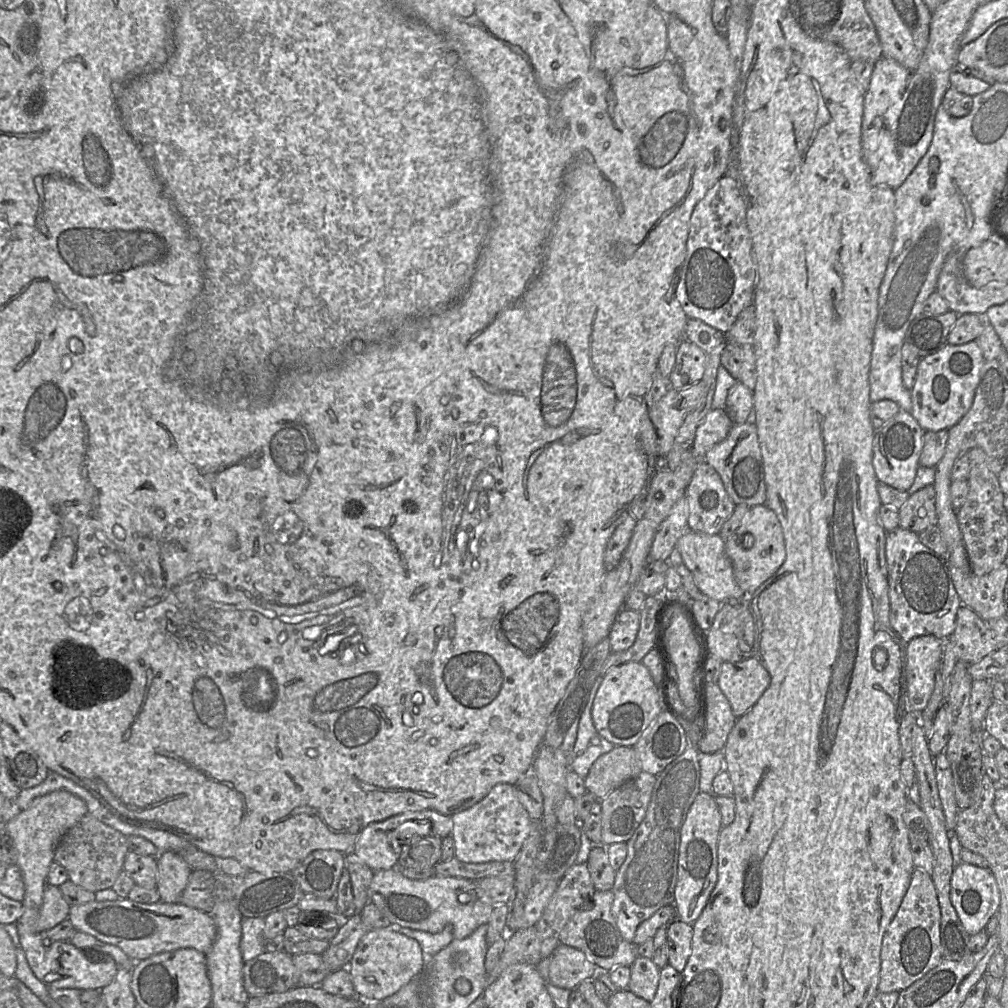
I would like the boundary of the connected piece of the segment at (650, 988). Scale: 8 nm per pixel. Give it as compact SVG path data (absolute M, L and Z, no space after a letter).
M637 956L630 968L631 977L627 989L650 1003L658 988L661 969L652 959L641 956Z

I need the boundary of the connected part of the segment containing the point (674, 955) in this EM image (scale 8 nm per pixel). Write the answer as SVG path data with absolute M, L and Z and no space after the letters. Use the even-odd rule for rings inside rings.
M679 919L667 926L668 964L681 973L692 952L693 927Z

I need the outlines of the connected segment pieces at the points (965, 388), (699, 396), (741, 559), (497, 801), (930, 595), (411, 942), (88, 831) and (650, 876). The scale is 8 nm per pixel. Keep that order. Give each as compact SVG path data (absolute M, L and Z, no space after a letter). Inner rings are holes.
M975 340L962 345L948 343L938 352L921 358L911 391L911 414L924 431L949 430L963 418L972 405L985 361Z
M704 381L684 389L669 388L667 393L651 408L649 416L658 435L658 466L671 450L685 417L696 410L706 399L707 385Z
M766 504L751 506L740 526L725 540L724 544L725 554L732 564L734 579L744 594L753 594L780 568L786 557L781 523L776 513ZM744 533L751 533L755 538L750 549L744 549L739 545L739 539Z
M500 783L472 807L451 816L454 840L454 857L464 863L513 862L518 856L523 843L528 838L533 826L527 811L517 798L514 785Z
M903 528L887 533L886 561L890 599L890 624L904 643L915 637L933 635L943 641L948 640L956 627L956 615L961 600L956 592L951 571L945 557L925 546L918 534Z
M390 925L366 932L359 941L347 970L358 1002L369 1003L393 995L404 985L418 978L424 971L424 954L416 940L399 933Z
M87 813L63 835L53 861L67 870L70 881L95 893L113 886L120 872L124 870L128 851L125 835Z
M689 746L656 775L651 801L643 821L626 842L627 855L615 873L612 915L621 936L633 943L638 926L658 909L674 905L681 828L690 806L700 793L697 747Z

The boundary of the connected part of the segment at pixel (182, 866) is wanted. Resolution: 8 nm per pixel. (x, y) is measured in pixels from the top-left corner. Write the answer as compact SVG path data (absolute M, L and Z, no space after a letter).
M165 851L157 859L157 885L160 901L180 903L182 892L188 884L191 868L179 853Z

